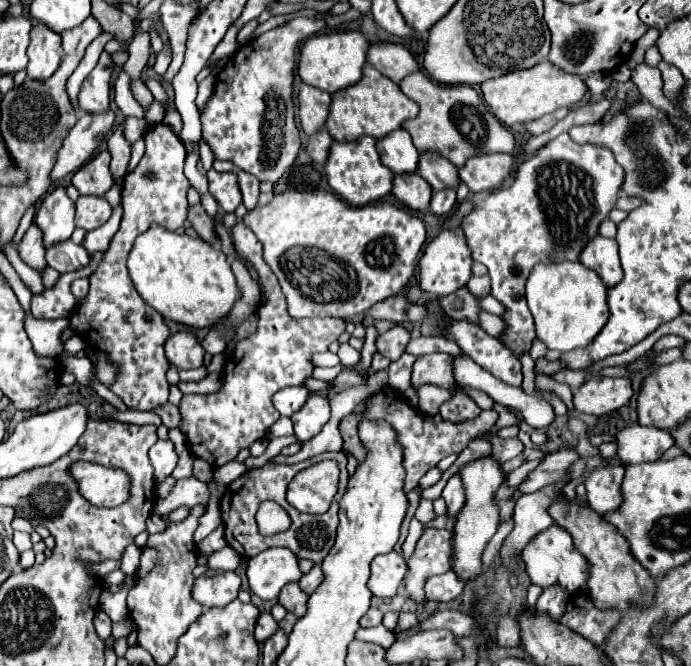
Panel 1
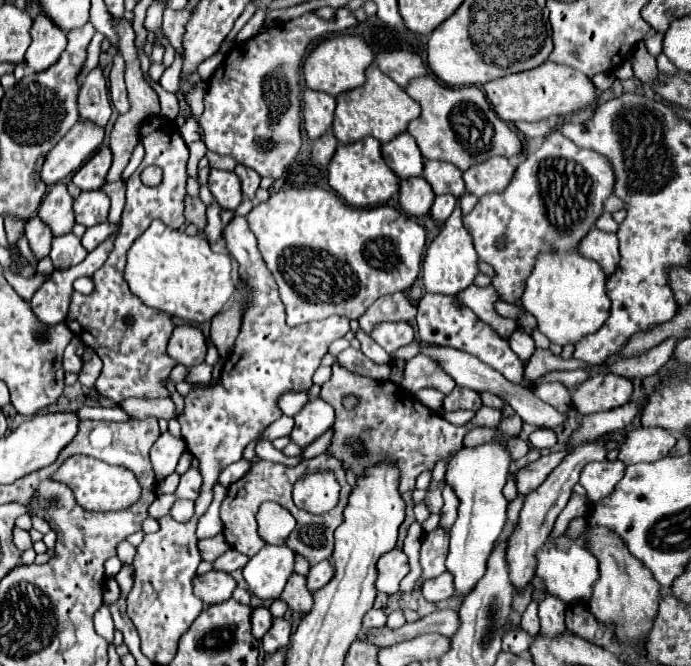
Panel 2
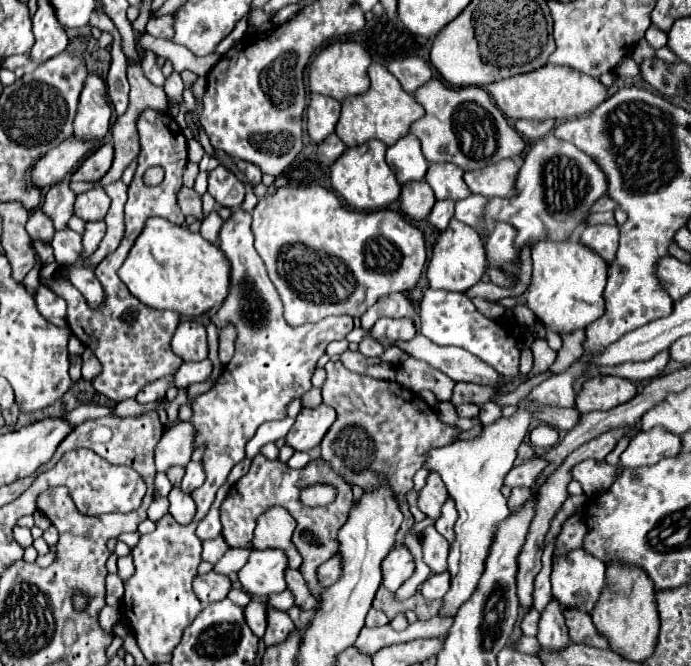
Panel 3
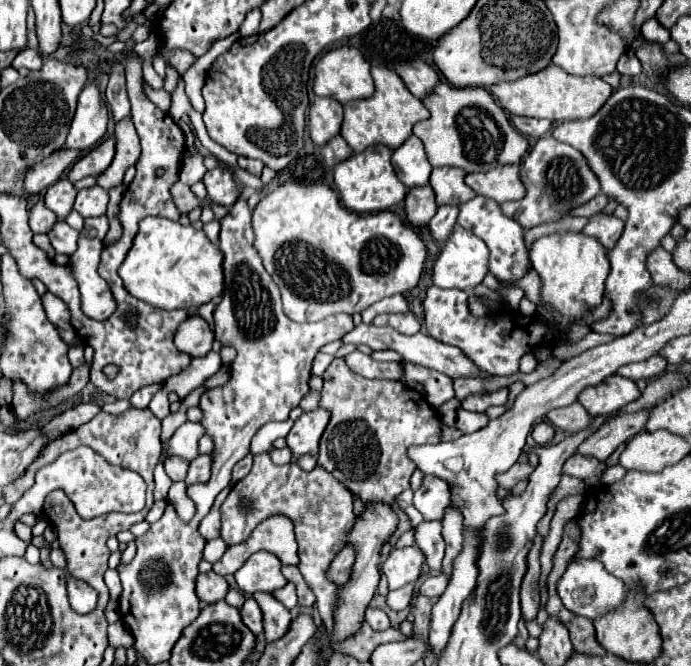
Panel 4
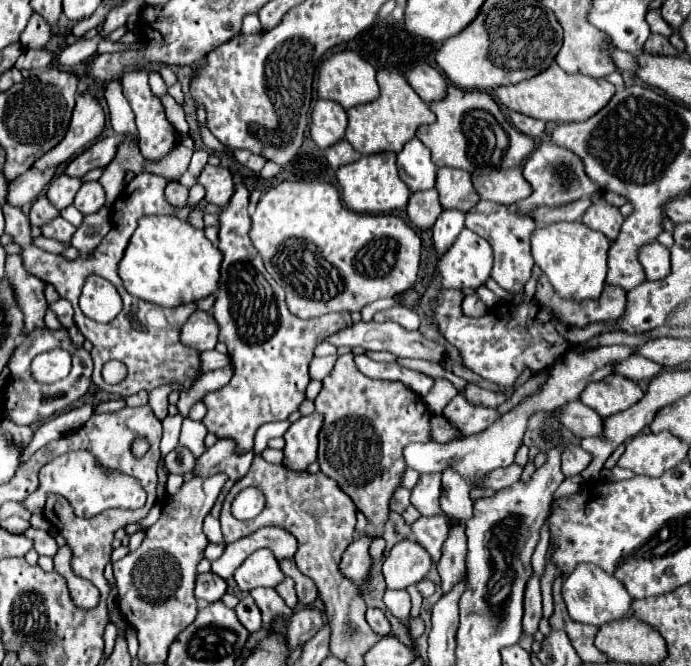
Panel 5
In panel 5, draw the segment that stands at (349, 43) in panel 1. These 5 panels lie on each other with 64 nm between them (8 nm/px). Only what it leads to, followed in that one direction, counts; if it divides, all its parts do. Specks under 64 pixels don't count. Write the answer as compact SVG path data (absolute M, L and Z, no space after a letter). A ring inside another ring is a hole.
M344 50L338 52L334 56L330 56L328 60L320 62L318 66L318 96L324 100L334 100L338 104L342 104L342 108L352 108L358 104L368 104L372 100L376 100L380 94L378 82L376 82L376 70L362 60L358 54Z

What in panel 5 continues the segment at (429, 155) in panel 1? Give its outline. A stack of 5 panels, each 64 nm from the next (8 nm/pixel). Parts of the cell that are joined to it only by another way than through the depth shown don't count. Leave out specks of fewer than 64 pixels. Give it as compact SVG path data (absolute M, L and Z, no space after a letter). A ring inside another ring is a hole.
M440 168L436 190L440 194L440 204L444 208L468 212L480 202L480 196L478 192L474 192L472 186L472 174L462 168Z

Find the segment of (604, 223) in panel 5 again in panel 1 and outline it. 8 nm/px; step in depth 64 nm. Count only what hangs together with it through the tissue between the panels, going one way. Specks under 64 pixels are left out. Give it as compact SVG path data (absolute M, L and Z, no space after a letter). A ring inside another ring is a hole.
M594 236L594 240L590 240L590 244L586 244L582 250L580 262L588 268L594 268L608 288L616 286L622 280L618 244L614 238Z

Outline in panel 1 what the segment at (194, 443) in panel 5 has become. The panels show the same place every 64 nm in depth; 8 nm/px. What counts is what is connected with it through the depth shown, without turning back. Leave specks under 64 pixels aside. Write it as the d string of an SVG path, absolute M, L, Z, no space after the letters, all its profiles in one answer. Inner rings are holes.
M158 440L152 446L152 466L157 483L163 482L172 474L178 462L178 454L174 450L172 440Z

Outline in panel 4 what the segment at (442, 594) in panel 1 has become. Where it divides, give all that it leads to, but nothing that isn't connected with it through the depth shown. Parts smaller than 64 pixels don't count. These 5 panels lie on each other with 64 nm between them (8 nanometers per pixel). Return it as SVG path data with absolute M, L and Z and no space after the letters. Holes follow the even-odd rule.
M438 574L438 576L428 576L428 578L424 578L422 582L420 582L420 594L422 596L428 596L428 598L432 598L432 596L442 596L442 592L446 590L446 582L448 582L448 578L444 576L444 574Z

